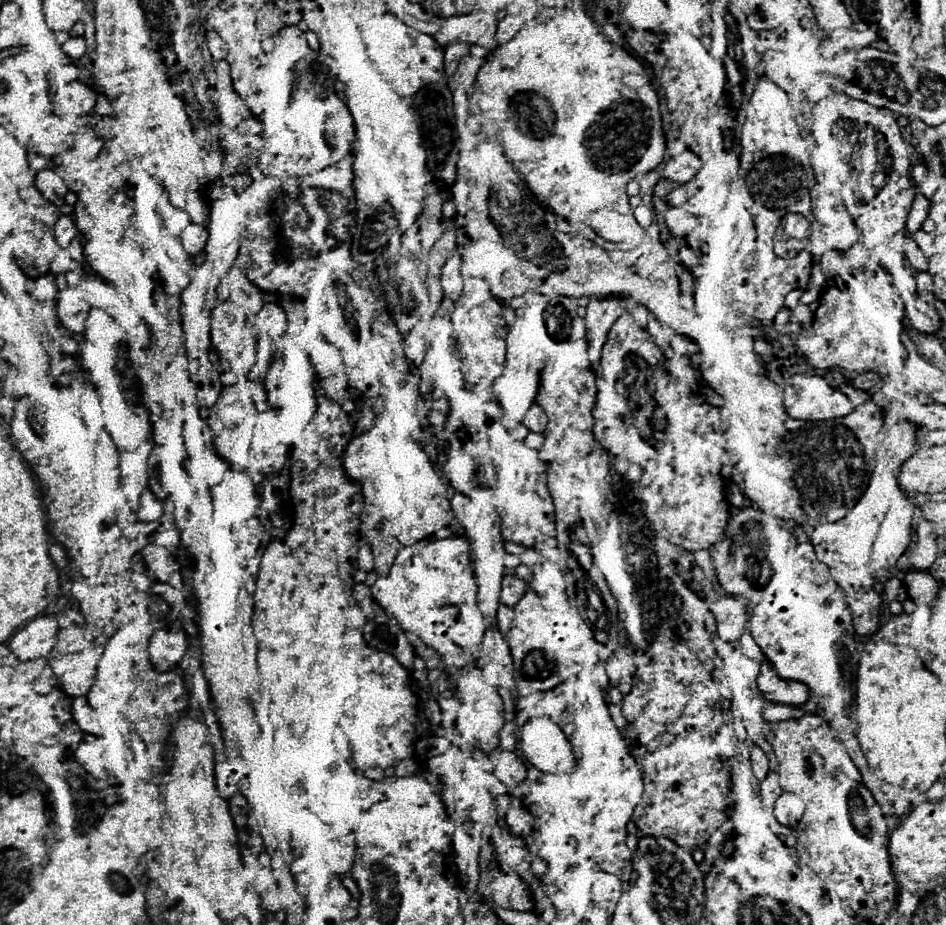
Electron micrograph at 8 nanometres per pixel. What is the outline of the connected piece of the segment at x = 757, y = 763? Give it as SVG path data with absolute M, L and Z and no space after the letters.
M750 746L750 766L752 766L756 778L760 778L760 780L766 776L766 772L770 768L768 758L764 756L764 752L758 746Z

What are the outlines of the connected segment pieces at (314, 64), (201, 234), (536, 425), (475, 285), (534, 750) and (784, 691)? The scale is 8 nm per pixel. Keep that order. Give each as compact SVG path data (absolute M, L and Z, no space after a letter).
M300 26L284 28L274 38L274 42L276 42L276 48L268 54L268 64L264 66L268 70L272 86L260 94L244 98L246 108L250 108L252 116L262 122L260 136L264 140L264 150L258 156L258 166L270 178L308 176L316 170L332 166L348 150L348 144L352 142L352 136L354 136L352 112L334 94L334 88L330 86L330 82L334 82L334 74L328 70L324 58L312 54Z
M190 224L180 236L180 242L186 254L194 256L206 244L206 236L208 236L208 230L204 224Z
M532 404L530 410L526 412L522 424L528 430L532 430L532 432L542 432L546 428L546 424L548 424L548 416L546 416L546 412L538 404Z
M464 278L464 290L456 300L456 306L464 306L464 308L478 308L478 304L484 304L486 300L490 300L490 290L488 284L484 280L478 278Z
M546 716L530 718L518 732L516 749L522 760L542 772L568 774L574 766L568 736L570 734L562 734L558 724Z
M764 662L758 674L758 690L766 700L782 702L788 706L800 706L808 700L808 686L800 680L782 680L774 674L774 670Z

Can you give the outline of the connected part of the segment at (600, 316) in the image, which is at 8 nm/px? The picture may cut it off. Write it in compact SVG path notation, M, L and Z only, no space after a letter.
M590 298L584 306L584 338L588 342L588 360L594 366L600 360L600 350L606 342L606 334L620 314L626 310L624 298Z

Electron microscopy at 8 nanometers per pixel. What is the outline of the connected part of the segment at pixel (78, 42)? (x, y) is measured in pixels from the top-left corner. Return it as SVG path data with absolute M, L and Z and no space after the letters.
M82 37L70 38L64 46L62 46L64 54L71 59L77 60L86 52L86 42Z

